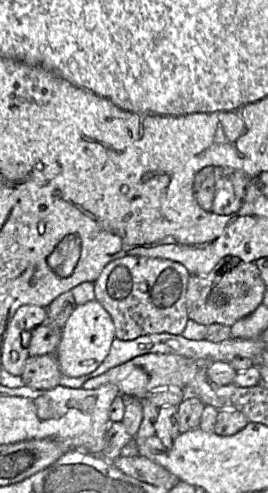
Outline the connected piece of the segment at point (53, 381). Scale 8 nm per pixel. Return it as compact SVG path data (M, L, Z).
M55 354L33 356L25 362L20 381L34 389L52 390L59 386L62 375Z

